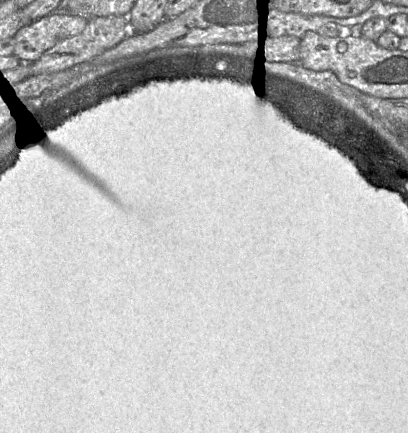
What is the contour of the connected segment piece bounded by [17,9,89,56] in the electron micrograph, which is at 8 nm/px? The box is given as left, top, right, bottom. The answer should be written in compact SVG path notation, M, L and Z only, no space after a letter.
M59 9L32 20L18 30L22 47L39 56L55 46L60 40L82 32L89 18Z

